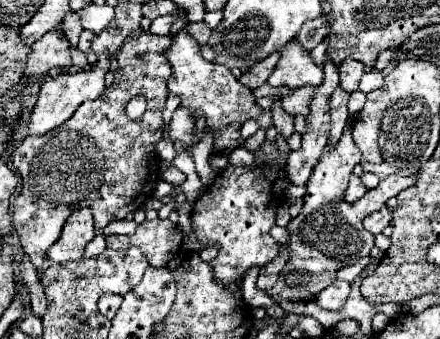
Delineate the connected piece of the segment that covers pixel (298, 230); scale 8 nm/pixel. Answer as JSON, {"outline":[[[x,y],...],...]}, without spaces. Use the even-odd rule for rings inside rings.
{"outline":[[[350,126],[344,128],[340,142],[334,148],[326,148],[322,152],[320,162],[312,170],[308,180],[308,190],[304,196],[304,208],[296,218],[292,218],[286,226],[290,232],[290,240],[286,246],[280,246],[288,252],[288,262],[284,270],[278,274],[276,284],[266,290],[266,294],[274,300],[312,300],[320,290],[336,280],[336,272],[344,266],[354,264],[358,258],[370,256],[374,246],[374,236],[362,226],[362,220],[370,216],[370,212],[378,212],[392,196],[398,196],[402,190],[410,188],[416,182],[416,176],[388,176],[384,178],[376,190],[368,190],[358,202],[348,204],[344,200],[346,182],[356,162],[360,162],[360,150],[352,142]]]}

